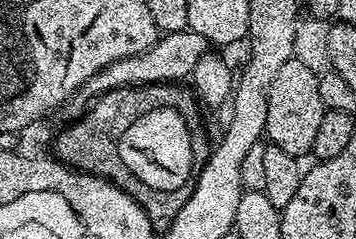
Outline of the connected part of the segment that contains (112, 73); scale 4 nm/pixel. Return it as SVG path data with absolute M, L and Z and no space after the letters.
M168 32L159 35L158 41L146 52L128 58L120 58L120 62L112 62L104 70L100 70L89 82L78 89L77 99L93 101L103 92L111 92L117 88L135 88L141 84L165 84L167 82L185 81L200 62L200 58L208 50L203 36L191 32Z

